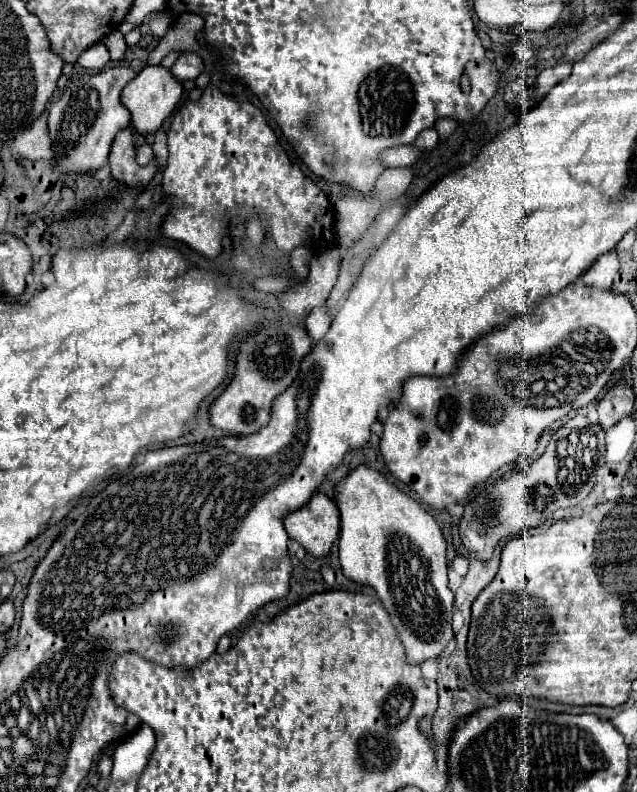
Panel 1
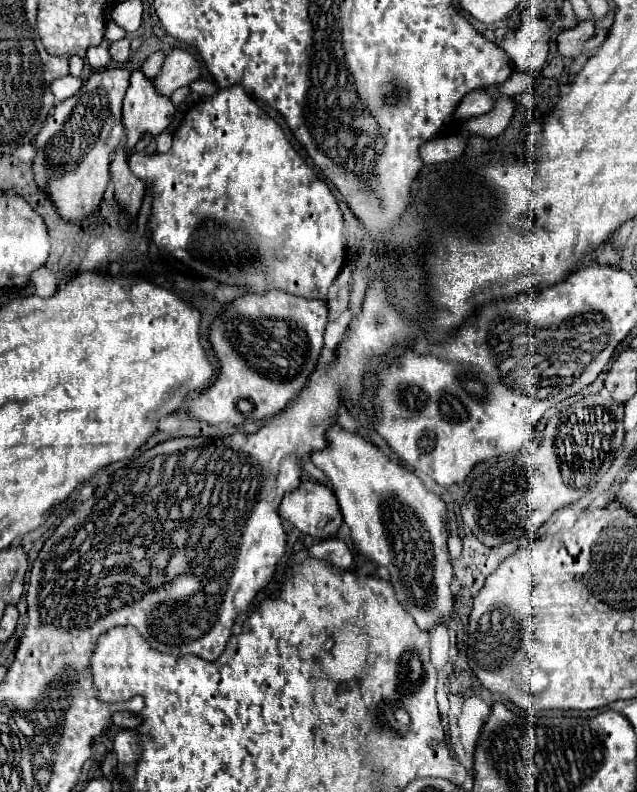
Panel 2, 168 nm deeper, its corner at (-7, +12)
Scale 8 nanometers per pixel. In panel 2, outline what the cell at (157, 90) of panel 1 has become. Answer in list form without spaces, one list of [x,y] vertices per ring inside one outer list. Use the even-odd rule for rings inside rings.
[[[134,70],[122,110],[122,124],[126,130],[126,152],[132,152],[144,132],[158,136],[162,130],[166,130],[174,114],[176,108],[170,98],[160,96],[154,90],[152,80],[144,78],[140,70]]]

